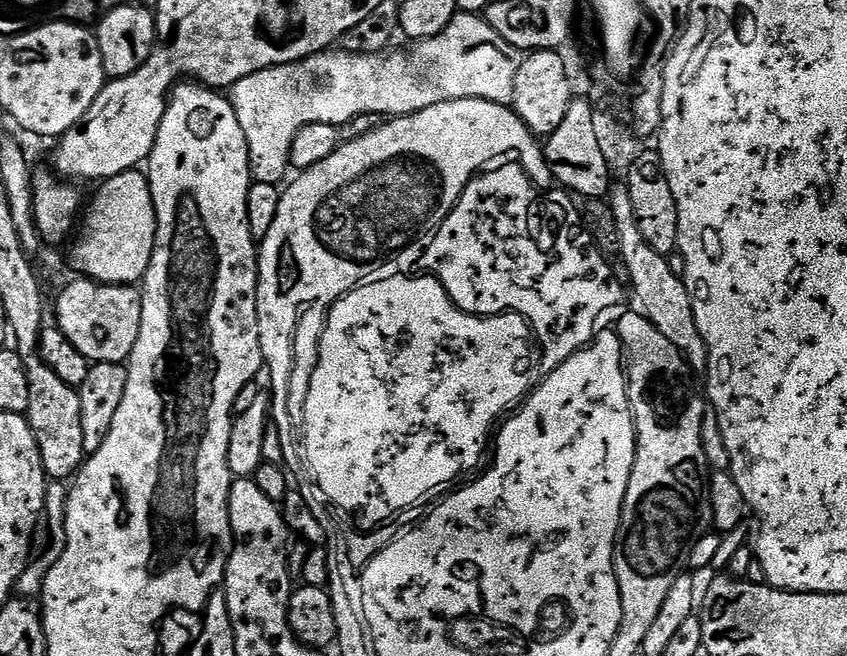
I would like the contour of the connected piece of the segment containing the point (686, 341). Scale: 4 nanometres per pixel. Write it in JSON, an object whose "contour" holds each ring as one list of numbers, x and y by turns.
{"contour":[[616,183,609,189,608,205,612,211,612,228,618,231,618,250,620,262,626,265,630,272,631,291,638,298,637,304,652,325,661,330,662,335,669,339,679,350,695,373,703,373,708,366,708,351,705,340,698,330,694,320,693,302,686,290,683,277,674,270,667,257,645,244,642,232,638,230,637,219,634,218,633,203,627,183]]}

